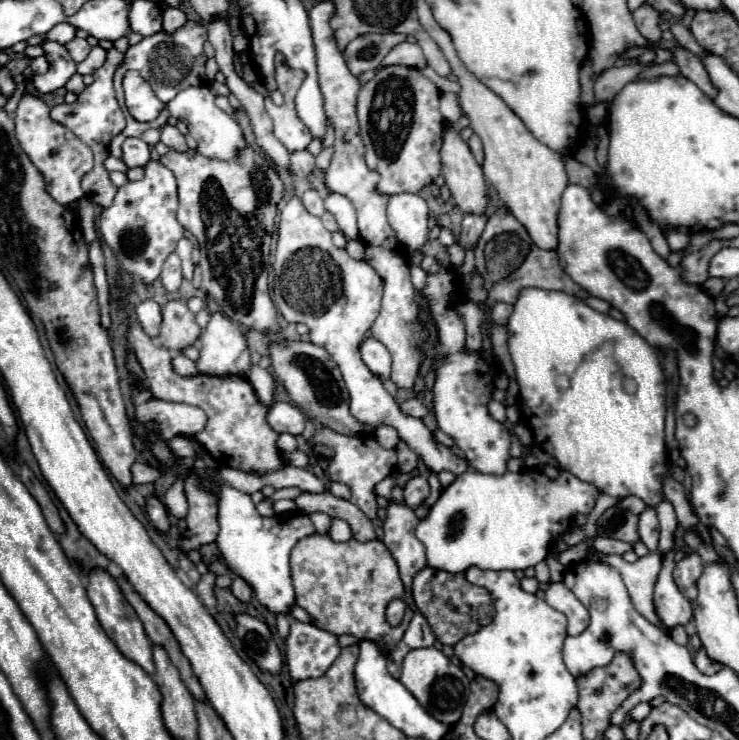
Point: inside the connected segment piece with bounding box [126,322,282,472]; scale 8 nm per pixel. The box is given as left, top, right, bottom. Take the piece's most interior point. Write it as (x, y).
(237, 435)

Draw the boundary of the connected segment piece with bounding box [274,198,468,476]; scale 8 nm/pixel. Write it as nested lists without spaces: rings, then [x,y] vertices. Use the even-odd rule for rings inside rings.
[[[292,198],[280,214],[278,246],[274,260],[274,302],[280,314],[292,324],[306,324],[310,328],[310,342],[322,346],[338,364],[346,388],[350,392],[350,414],[368,426],[390,424],[402,442],[406,442],[432,472],[448,470],[462,474],[468,464],[450,448],[436,442],[434,434],[420,418],[402,412],[394,396],[384,388],[382,380],[374,376],[360,358],[358,346],[366,338],[372,322],[380,312],[382,278],[364,260],[352,260],[346,250],[332,244],[332,234],[322,226],[320,218],[308,214],[300,198]]]

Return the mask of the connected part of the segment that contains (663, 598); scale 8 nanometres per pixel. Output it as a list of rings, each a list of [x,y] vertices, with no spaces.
[[[674,552],[666,556],[666,562],[662,564],[656,588],[654,588],[654,608],[656,616],[666,628],[672,628],[676,624],[688,624],[692,618],[692,604],[690,600],[680,592],[680,588],[674,584],[672,570],[674,570]]]

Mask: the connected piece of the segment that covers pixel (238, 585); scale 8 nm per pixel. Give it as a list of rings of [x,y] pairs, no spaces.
[[[234,576],[234,578],[232,578],[230,590],[232,590],[232,594],[234,594],[238,600],[242,600],[242,602],[250,602],[250,598],[252,598],[252,588],[250,588],[240,576]]]

